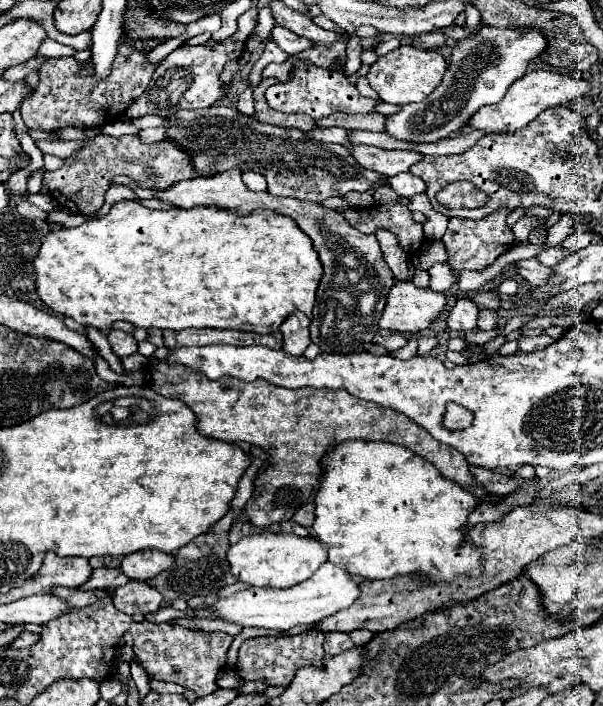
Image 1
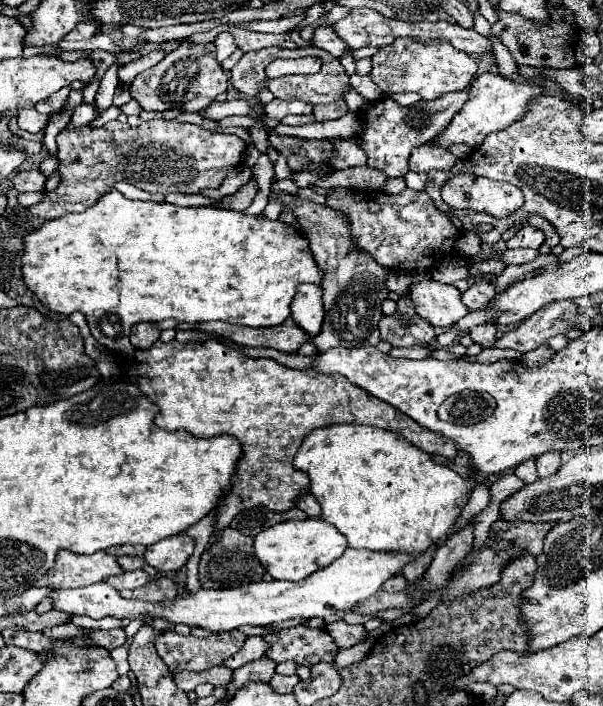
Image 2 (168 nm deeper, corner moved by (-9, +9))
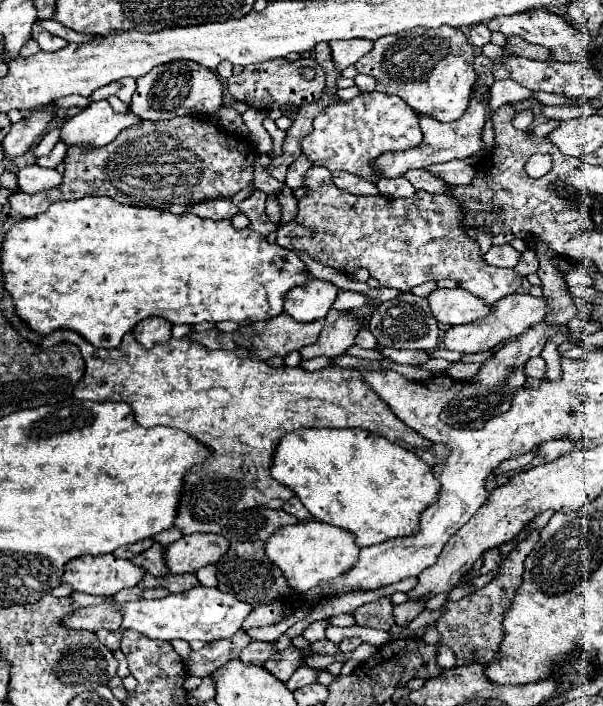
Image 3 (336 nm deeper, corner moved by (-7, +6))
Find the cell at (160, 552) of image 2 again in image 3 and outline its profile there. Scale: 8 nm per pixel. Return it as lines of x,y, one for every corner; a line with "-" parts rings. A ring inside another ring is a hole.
192,534
166,546
166,564
174,574
196,572
208,564
218,564
230,542
222,534

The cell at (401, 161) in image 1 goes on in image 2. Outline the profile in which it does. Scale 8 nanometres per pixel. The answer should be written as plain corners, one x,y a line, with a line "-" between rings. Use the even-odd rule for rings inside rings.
434,143
414,147
408,159
410,171
432,171
432,169
450,169
456,165
456,157
448,149
438,149

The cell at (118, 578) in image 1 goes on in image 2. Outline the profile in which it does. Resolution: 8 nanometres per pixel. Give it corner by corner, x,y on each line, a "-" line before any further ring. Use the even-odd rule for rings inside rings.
118,557
118,565
124,569
124,571
136,571
136,569
142,569
142,571
146,571
148,575
156,575
156,571
150,567
150,565
146,565
146,561
144,561
144,557

